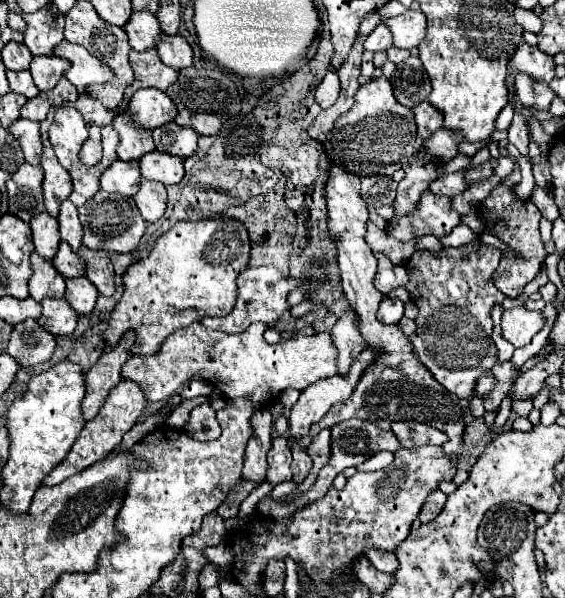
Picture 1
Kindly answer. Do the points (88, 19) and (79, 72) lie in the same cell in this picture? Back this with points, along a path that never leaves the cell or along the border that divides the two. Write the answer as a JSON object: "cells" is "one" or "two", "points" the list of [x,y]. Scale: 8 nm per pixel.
{"cells":"two","points":[[64,40],[82,45],[93,57],[97,57],[99,61],[102,61],[113,70],[112,80],[105,83]]}

